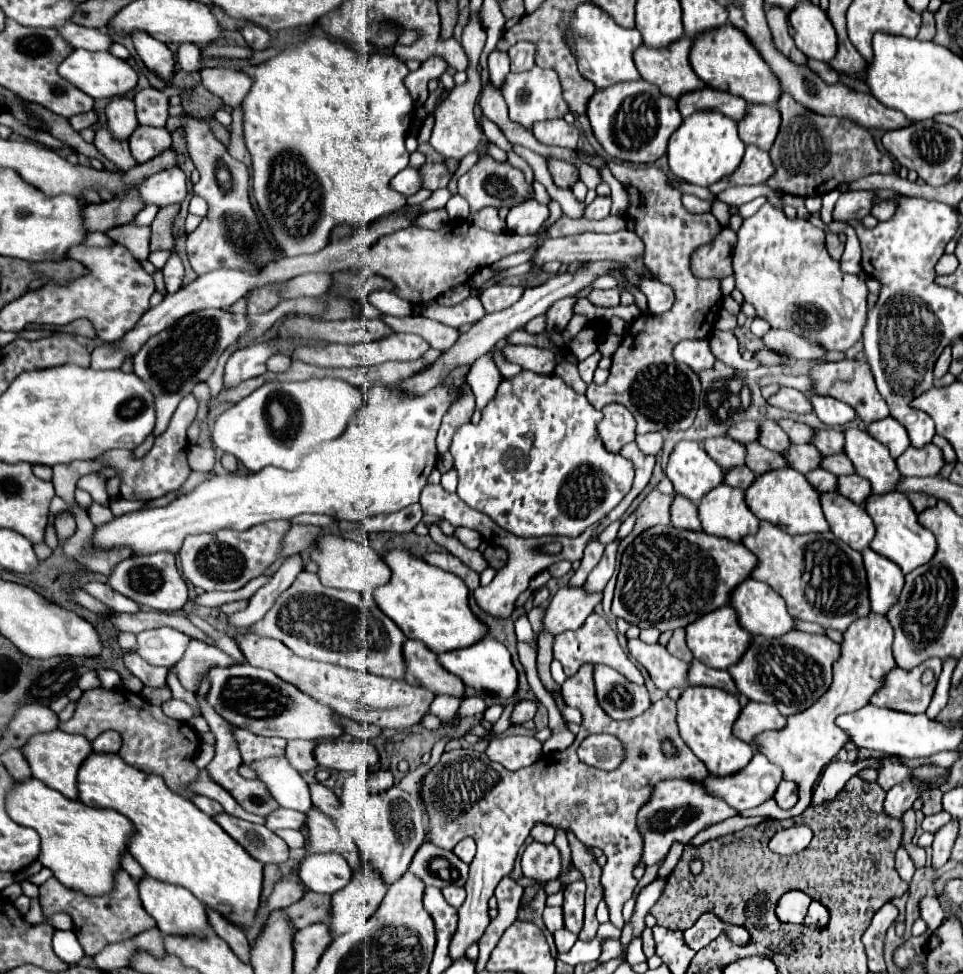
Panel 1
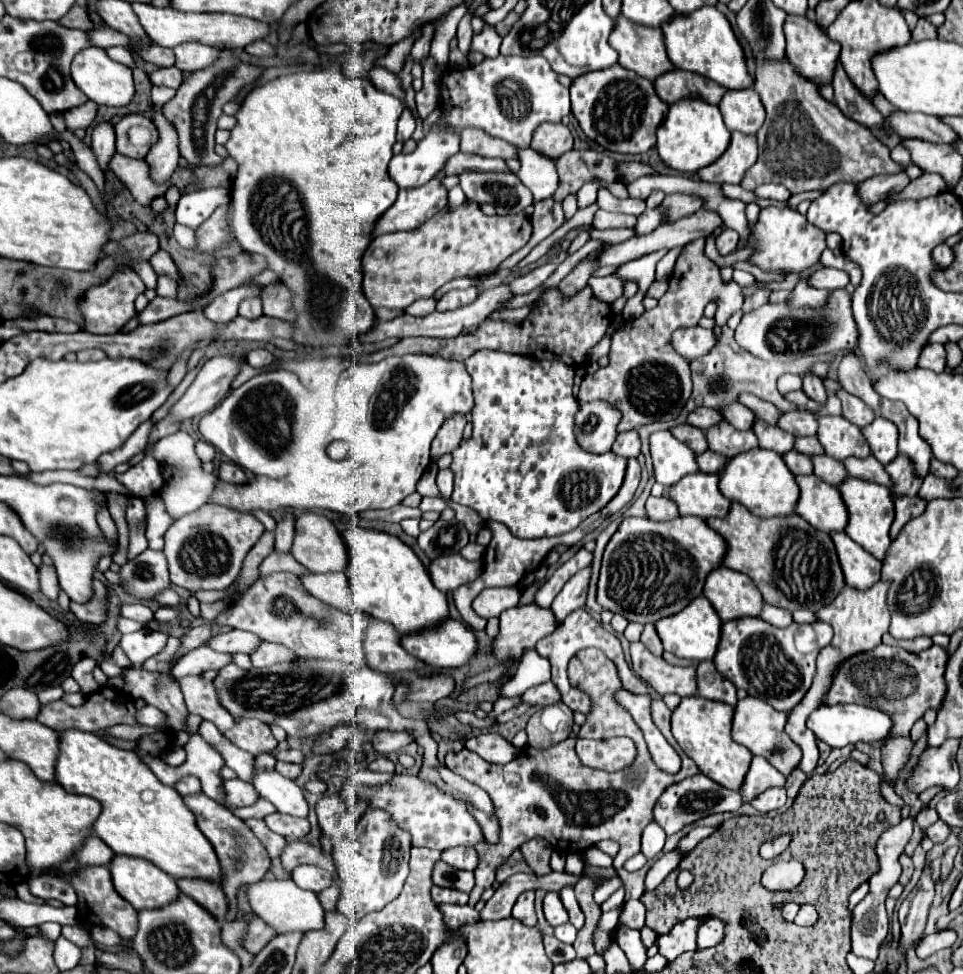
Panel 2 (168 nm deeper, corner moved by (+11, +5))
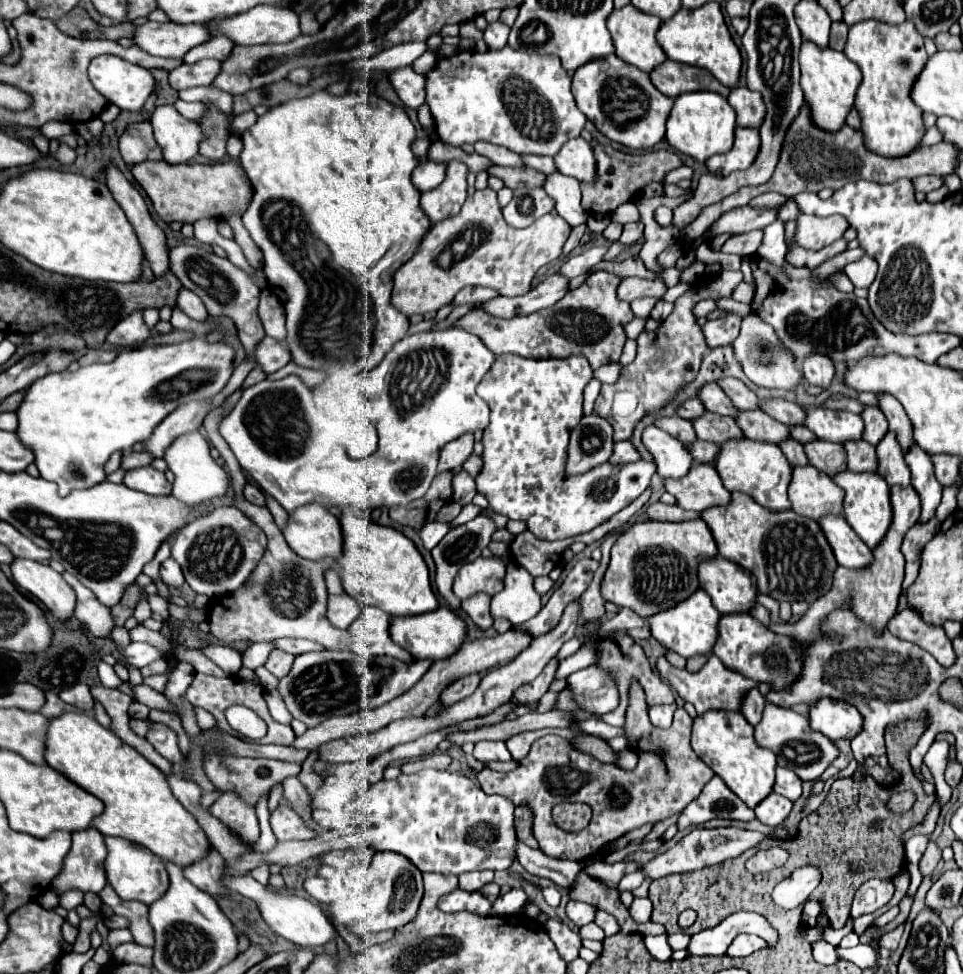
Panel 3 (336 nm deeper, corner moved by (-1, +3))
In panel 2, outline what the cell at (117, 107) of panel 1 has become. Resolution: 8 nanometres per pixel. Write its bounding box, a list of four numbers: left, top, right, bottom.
[92,121,116,173]

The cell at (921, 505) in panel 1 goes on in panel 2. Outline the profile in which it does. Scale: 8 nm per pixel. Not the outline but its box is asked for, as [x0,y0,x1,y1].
[890,497,926,539]

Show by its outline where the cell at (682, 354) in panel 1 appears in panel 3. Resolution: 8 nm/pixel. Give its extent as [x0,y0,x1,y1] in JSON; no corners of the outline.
[702,313,740,349]

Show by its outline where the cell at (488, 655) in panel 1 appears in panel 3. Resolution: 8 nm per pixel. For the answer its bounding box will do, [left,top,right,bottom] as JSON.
[390,607,468,661]

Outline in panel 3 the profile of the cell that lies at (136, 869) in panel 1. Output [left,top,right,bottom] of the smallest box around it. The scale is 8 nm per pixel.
[52,827,108,895]

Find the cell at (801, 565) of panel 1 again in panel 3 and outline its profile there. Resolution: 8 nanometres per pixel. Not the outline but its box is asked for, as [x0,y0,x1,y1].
[700,493,838,603]

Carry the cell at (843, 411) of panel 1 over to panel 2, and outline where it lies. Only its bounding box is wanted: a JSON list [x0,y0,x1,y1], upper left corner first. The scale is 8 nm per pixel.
[804,373,826,405]

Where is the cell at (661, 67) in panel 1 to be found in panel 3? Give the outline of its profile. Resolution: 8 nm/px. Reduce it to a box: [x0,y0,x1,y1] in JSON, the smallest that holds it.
[608,5,666,73]

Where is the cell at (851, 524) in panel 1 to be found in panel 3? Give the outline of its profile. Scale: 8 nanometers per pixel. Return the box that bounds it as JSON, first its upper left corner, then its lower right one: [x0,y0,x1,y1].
[788,465,844,519]

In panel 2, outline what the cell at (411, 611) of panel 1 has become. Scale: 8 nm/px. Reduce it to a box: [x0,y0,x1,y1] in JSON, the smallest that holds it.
[344,527,448,635]

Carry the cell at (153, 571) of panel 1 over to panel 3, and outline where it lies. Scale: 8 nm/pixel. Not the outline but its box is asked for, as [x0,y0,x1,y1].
[160,557,184,587]

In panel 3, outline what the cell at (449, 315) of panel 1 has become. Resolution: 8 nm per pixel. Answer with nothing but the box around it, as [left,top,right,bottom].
[454,287,498,305]

